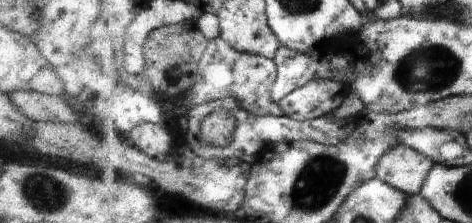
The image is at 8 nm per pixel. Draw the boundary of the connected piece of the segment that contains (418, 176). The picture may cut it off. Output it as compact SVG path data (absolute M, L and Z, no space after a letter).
M401 143L383 156L377 170L383 182L410 195L418 195L435 165L436 162L419 149Z

